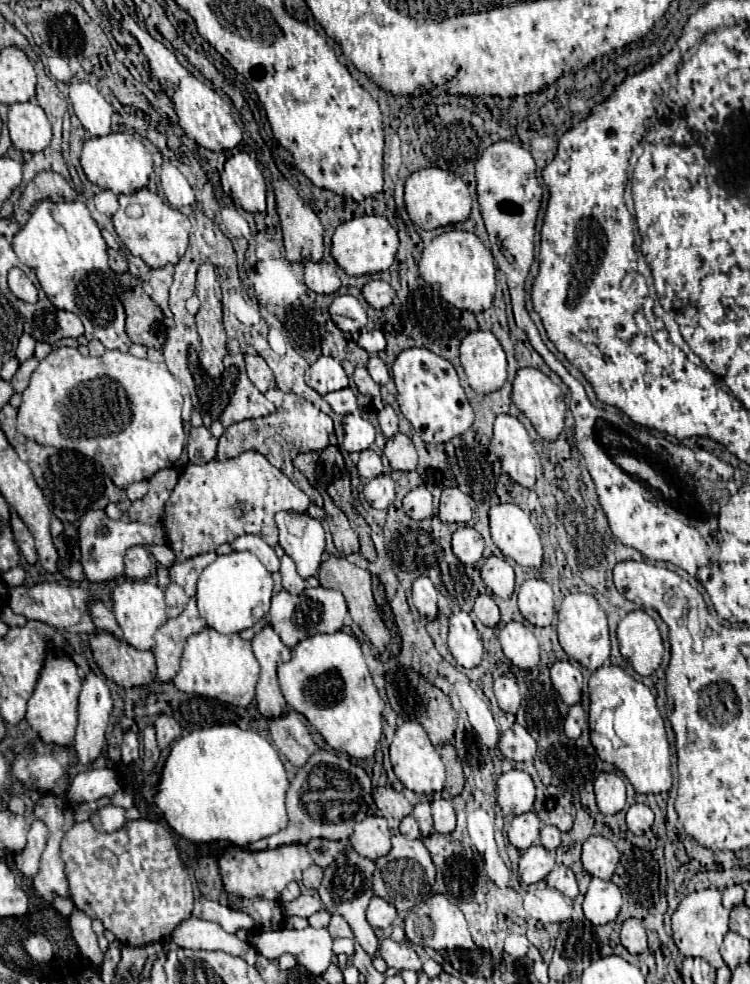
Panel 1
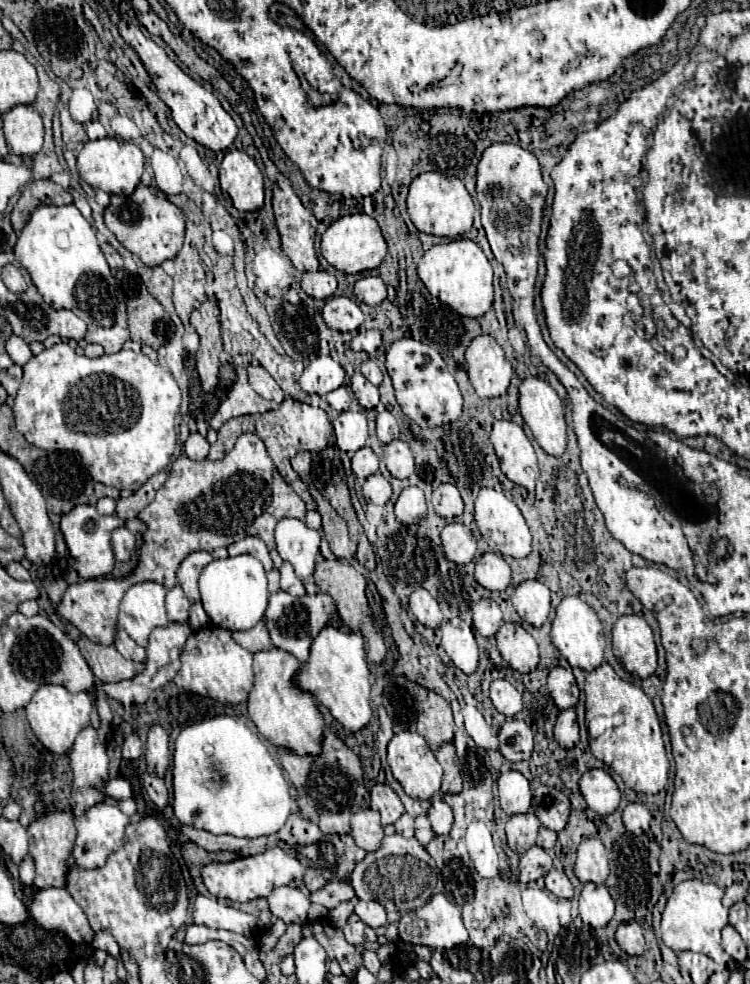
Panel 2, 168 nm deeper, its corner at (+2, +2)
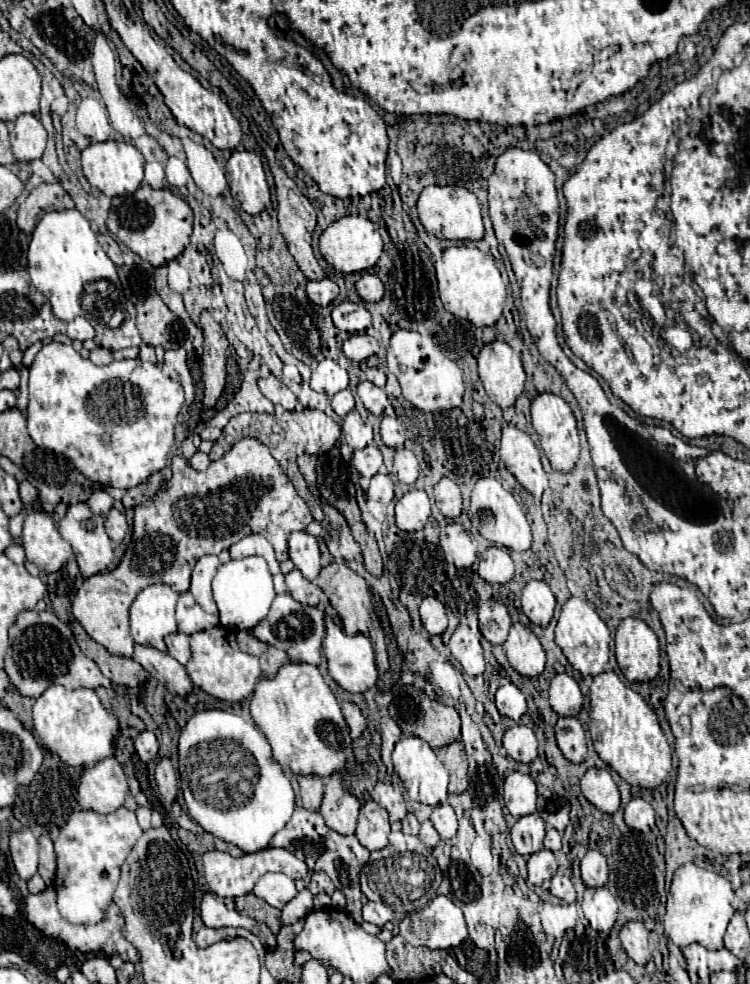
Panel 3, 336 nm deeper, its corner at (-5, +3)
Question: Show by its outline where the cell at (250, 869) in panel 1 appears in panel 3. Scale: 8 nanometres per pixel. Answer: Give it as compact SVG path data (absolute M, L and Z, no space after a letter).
M264 848L254 854L242 854L240 858L234 858L228 852L212 850L212 852L206 852L202 860L204 860L204 878L210 886L210 892L214 892L220 898L236 898L242 894L250 894L256 880L266 872L282 872L282 874L290 876L292 880L308 878L308 874L310 874L308 866L284 848Z

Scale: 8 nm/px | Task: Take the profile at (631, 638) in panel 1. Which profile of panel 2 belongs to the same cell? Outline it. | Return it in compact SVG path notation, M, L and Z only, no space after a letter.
M623 615L617 619L613 625L613 653L629 673L641 679L655 673L655 637L641 615Z

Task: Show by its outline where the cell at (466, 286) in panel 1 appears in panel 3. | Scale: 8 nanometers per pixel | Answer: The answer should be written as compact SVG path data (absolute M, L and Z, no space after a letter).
M462 244L446 248L442 258L436 260L438 292L444 308L456 318L470 320L474 326L494 326L504 310L506 284L490 254L480 252L474 244Z

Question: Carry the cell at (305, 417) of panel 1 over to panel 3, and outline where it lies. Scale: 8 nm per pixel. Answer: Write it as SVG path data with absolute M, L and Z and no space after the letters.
M300 408L300 410L284 411L278 418L274 414L252 414L252 412L244 412L244 414L238 414L236 418L230 418L228 426L222 430L222 436L214 442L212 450L210 450L210 460L218 460L222 458L238 440L242 438L256 438L260 440L264 446L270 446L274 450L274 458L278 460L278 464L282 466L282 470L288 474L290 482L294 484L296 492L306 500L312 516L316 522L322 522L324 514L320 510L320 504L314 500L314 496L310 494L300 470L296 463L296 448L300 452L312 455L318 455L319 452L329 452L330 448L338 442L342 430L340 430L340 424L334 422L330 416L326 416L324 412L320 410L308 410L308 408Z

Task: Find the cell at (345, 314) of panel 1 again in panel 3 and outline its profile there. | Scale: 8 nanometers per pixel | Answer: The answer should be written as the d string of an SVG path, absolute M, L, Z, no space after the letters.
M342 302L334 306L332 320L338 330L350 332L350 334L360 334L372 326L370 312L364 308L364 304L354 304L354 302Z

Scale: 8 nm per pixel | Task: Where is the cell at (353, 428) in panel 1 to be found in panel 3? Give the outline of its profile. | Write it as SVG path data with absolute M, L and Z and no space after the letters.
M352 410L344 420L342 420L342 432L350 448L364 448L372 444L372 426L368 420L364 420L356 410Z

